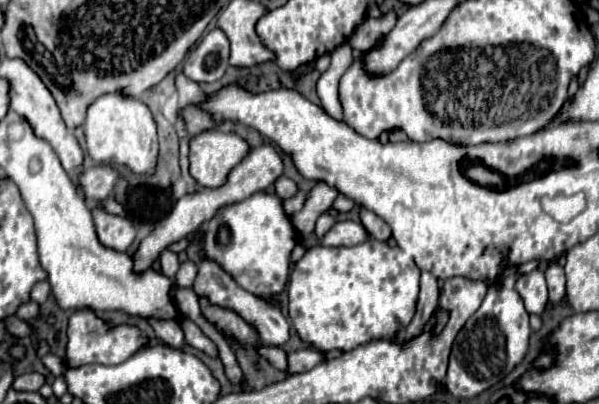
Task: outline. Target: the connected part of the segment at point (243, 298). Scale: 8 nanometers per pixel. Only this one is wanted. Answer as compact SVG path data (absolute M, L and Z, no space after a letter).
M201 260L199 264L199 274L197 274L197 280L193 284L193 290L197 296L207 296L213 304L217 306L223 306L223 308L231 308L235 312L241 314L241 318L245 318L249 324L253 324L261 336L261 340L265 344L271 344L271 346L283 346L287 340L289 340L289 324L285 320L285 316L281 314L279 308L271 306L269 302L265 302L263 298L243 290L227 272L223 272L215 262L211 260Z

